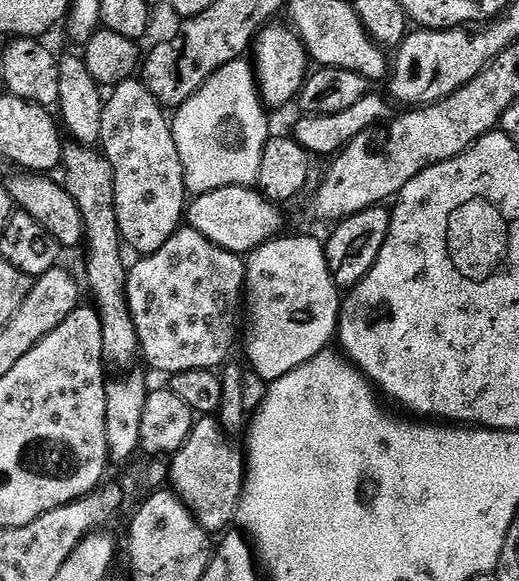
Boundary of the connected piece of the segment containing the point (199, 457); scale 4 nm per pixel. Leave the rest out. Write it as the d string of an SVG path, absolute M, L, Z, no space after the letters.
M212 415L197 420L186 443L170 457L170 489L192 512L194 519L210 535L220 535L233 528L244 494L246 457L235 449L233 438Z

